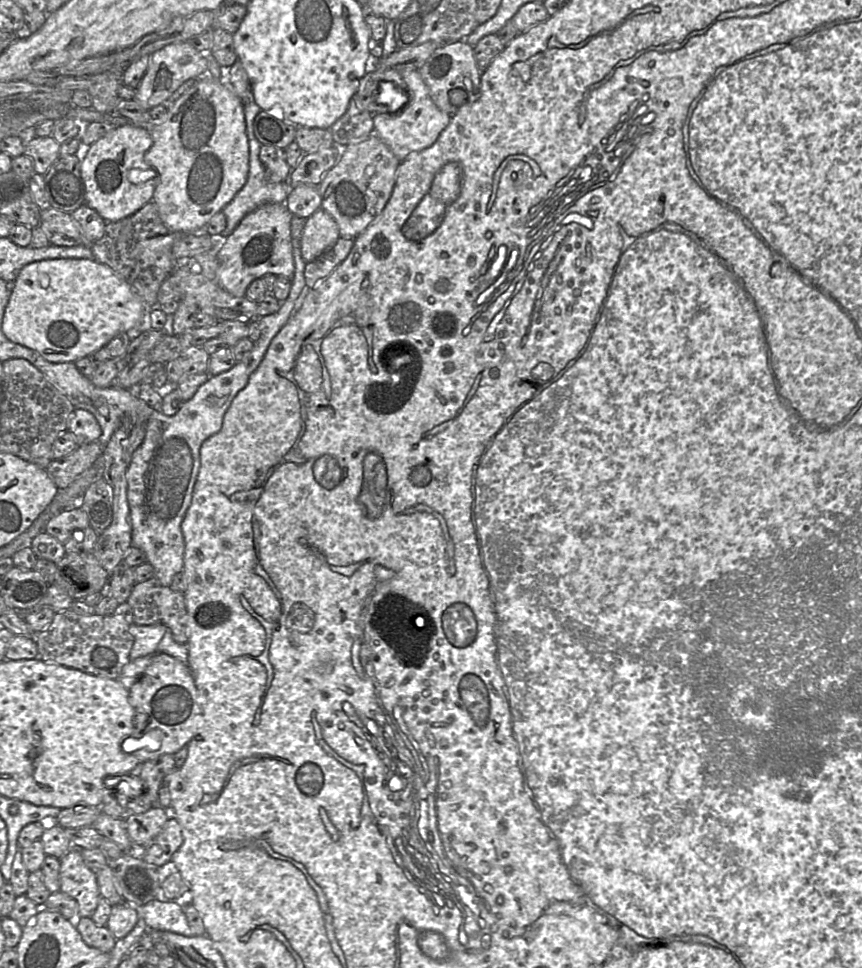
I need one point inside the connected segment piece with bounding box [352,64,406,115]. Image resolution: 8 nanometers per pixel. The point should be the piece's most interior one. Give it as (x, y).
(366, 94)

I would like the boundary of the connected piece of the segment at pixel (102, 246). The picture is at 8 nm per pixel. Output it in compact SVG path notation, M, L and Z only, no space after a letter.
M150 201L147 204L145 204L141 209L139 209L136 213L134 213L131 216L128 216L122 220L116 221L116 222L107 222L106 227L105 227L105 233L104 235L94 242L91 245L91 250L94 256L94 259L98 261L99 263L106 264L109 266L111 269L113 269L121 278L123 278L131 287L133 292L138 296L138 298L143 301L143 305L145 309L148 309L148 312L152 310L153 307L158 307L158 301L157 301L157 294L159 291L159 288L162 284L162 282L173 272L174 267L175 267L175 262L176 259L172 253L172 248L174 245L175 240L177 239L178 235L185 235L185 234L180 234L180 233L174 233L173 231L169 230L163 221L161 220L161 217L159 215L159 211L157 208L157 205L155 202Z

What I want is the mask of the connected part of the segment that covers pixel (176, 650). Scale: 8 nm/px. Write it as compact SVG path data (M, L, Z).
M131 623L129 631L134 637L134 643L130 651L130 660L156 652L169 654L184 664L188 664L188 649L186 644L177 643L171 631L162 623L152 625L137 625Z

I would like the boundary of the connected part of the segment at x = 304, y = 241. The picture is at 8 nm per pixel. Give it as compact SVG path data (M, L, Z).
M320 208L306 219L301 236L301 254L306 263L314 261L332 248L340 238L338 224Z

